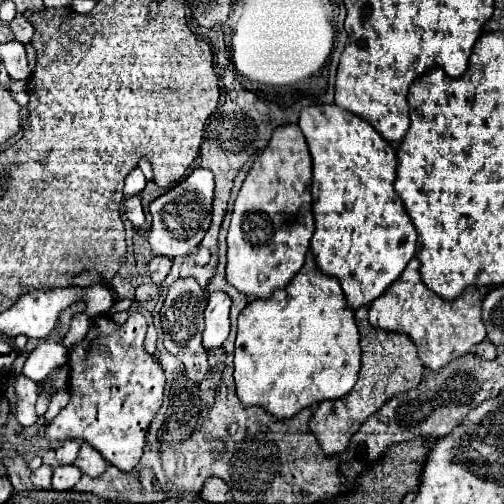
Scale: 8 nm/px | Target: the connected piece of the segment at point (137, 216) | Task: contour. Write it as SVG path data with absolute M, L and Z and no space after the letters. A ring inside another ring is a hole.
M130 196L124 200L124 212L126 212L126 218L136 226L136 228L144 228L146 226L146 214L142 210L142 204L140 204L140 196Z

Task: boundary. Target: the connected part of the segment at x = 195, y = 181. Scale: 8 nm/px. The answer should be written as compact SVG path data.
M194 168L188 178L178 182L172 190L168 190L160 198L156 198L156 202L150 204L152 226L148 232L148 244L156 256L182 258L200 244L212 218L210 216L212 194L214 194L212 174L204 168Z

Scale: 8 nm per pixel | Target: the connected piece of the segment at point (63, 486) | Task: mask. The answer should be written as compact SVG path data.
M58 466L52 476L54 490L72 490L74 484L80 480L82 472L76 466Z

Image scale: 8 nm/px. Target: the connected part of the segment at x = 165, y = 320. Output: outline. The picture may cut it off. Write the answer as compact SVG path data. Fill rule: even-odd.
M176 280L166 294L166 300L160 310L162 328L164 328L164 346L170 354L174 354L186 368L186 376L192 382L200 382L208 372L208 358L206 348L202 346L202 332L204 332L204 308L206 308L206 296L200 292L200 286L196 280Z

